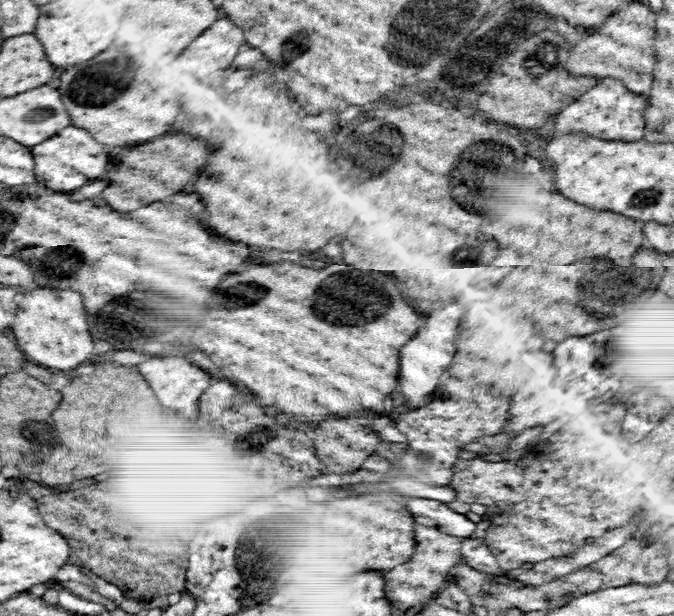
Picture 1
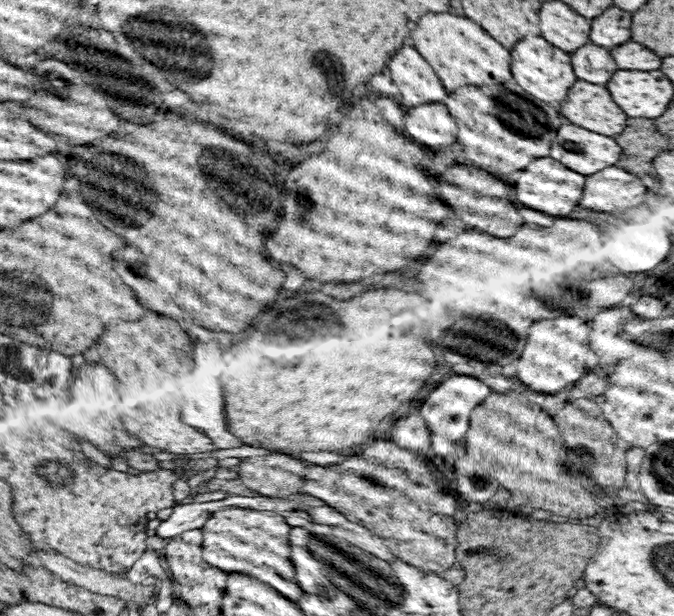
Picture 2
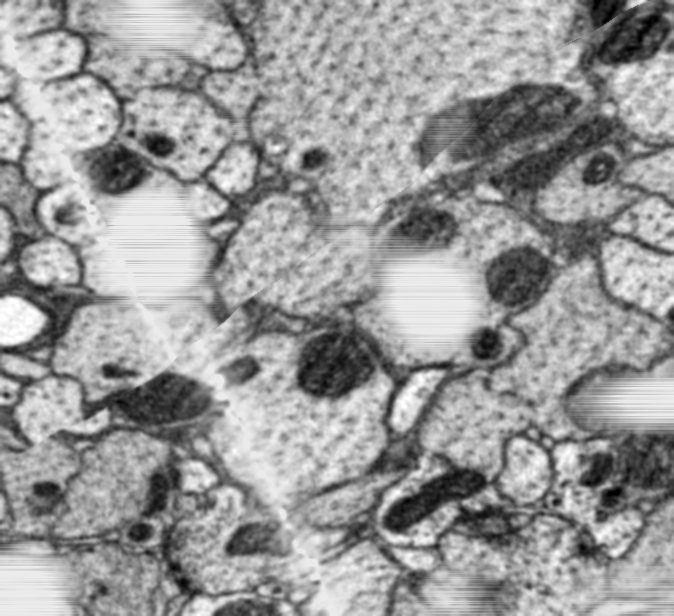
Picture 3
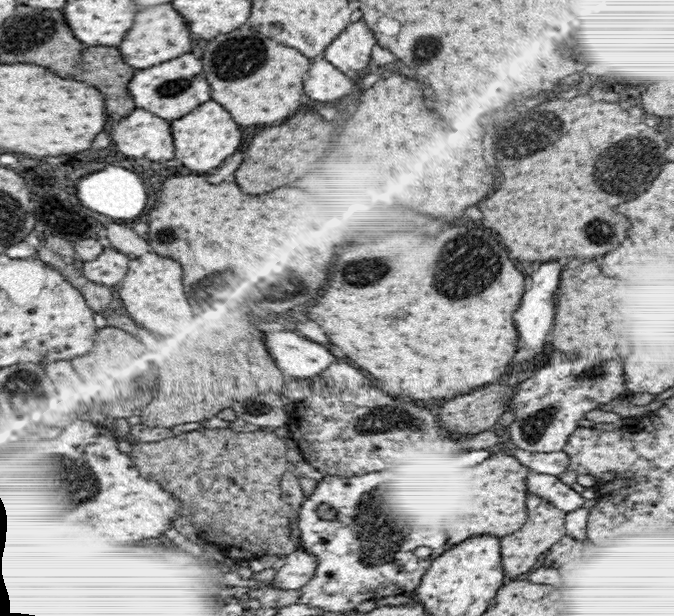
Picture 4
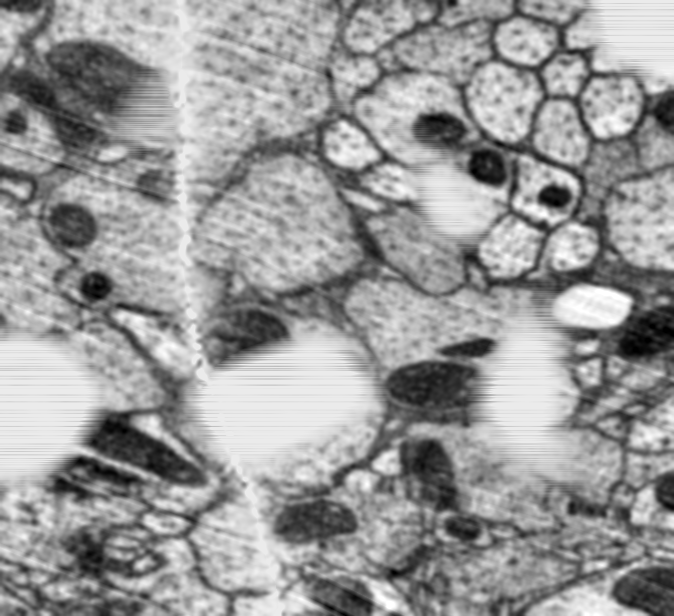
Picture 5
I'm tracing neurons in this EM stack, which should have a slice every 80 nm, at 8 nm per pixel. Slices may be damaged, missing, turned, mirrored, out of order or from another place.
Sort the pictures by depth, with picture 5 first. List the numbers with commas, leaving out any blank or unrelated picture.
5, 3, 4, 1, 2

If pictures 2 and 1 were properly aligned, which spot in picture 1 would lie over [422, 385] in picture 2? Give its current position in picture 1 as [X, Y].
[199, 359]

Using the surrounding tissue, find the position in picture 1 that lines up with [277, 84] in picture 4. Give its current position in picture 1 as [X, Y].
[146, 105]

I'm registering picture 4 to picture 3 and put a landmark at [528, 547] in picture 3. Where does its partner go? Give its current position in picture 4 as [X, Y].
[668, 430]

